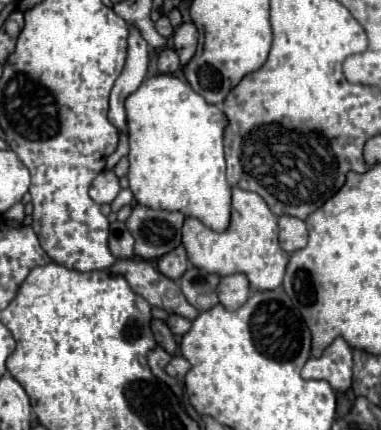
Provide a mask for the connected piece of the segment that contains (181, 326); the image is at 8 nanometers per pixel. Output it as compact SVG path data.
M171 314L171 316L169 316L169 320L167 320L167 326L169 326L169 330L171 330L173 334L183 336L183 334L185 334L185 332L191 328L191 322L189 322L187 318L183 318L183 316Z

